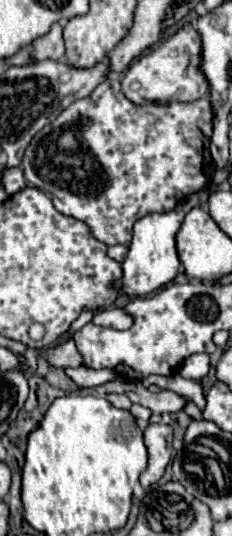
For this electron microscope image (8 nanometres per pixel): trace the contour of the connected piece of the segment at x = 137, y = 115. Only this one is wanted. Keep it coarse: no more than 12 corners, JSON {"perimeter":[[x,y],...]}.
{"perimeter":[[108,76],[34,136],[26,186],[128,246],[210,186],[206,98]]}

